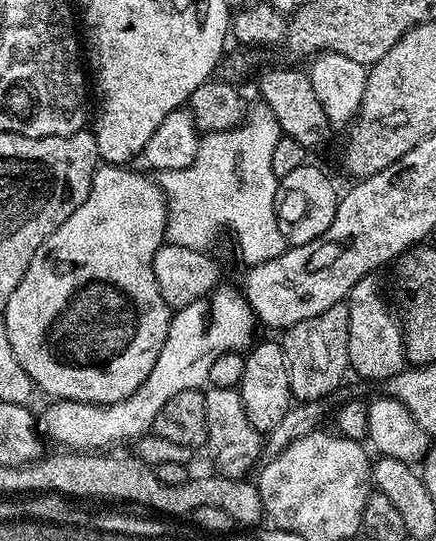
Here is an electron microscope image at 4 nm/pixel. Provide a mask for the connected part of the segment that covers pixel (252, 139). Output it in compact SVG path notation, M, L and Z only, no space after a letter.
M258 104L234 129L207 133L199 141L196 160L188 168L157 171L156 181L166 198L166 242L180 248L209 251L218 229L223 226L234 237L238 254L246 261L247 267L276 260L276 256L283 254L288 244L278 227L274 207L280 180L272 172L272 151L276 149L276 140L280 137L283 137L283 133L276 116L272 116L265 104Z

